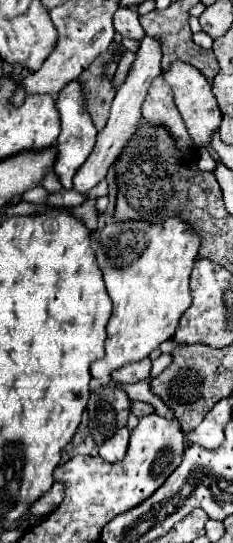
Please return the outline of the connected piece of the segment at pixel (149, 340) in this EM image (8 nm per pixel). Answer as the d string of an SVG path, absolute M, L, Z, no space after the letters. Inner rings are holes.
M169 216L165 224L149 224L149 222L111 222L97 234L95 258L97 266L103 272L107 292L113 300L113 314L107 324L107 340L105 340L105 356L91 364L91 376L101 384L111 382L111 372L129 362L139 362L147 358L161 342L169 340L179 324L183 312L191 306L191 290L189 276L193 264L197 260L201 246L201 238L187 222L179 216Z

